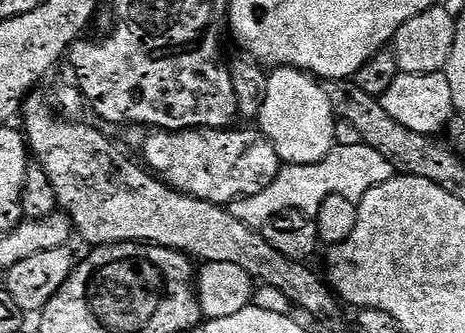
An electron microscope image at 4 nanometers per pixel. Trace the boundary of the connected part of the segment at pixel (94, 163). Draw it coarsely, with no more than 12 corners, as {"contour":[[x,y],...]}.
{"contour":[[40,91],[22,132],[89,246],[234,263],[335,315],[321,274],[180,193]]}

